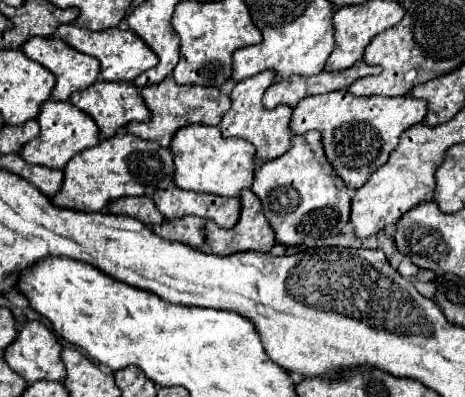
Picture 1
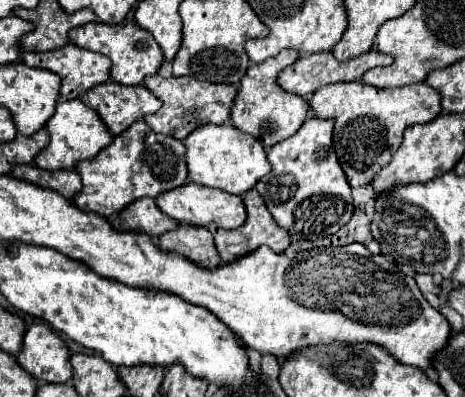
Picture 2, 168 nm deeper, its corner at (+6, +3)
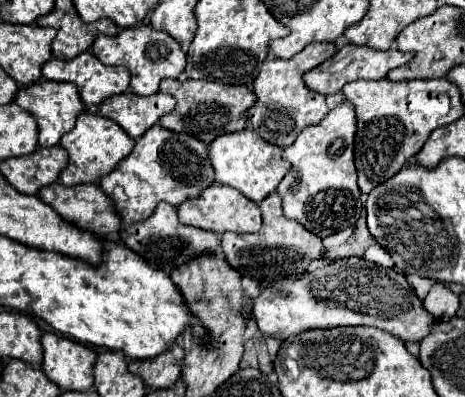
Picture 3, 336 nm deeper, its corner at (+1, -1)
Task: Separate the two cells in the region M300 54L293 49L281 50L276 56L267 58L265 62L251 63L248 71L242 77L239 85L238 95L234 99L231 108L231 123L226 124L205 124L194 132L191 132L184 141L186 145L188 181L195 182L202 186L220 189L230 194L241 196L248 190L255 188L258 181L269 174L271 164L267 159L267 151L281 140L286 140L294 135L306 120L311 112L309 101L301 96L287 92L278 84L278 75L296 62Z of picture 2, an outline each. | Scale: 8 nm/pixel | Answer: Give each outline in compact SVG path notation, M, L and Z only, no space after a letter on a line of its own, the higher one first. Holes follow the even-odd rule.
M287 49L281 50L276 56L267 58L265 62L251 63L239 85L238 95L231 108L231 124L240 131L257 138L265 151L270 151L277 142L294 135L311 112L309 101L293 92L287 92L277 82L278 75L299 57L298 51Z
M231 123L205 124L191 132L183 141L186 145L188 181L195 184L241 196L255 188L257 182L271 171L267 151L257 138L240 131Z

